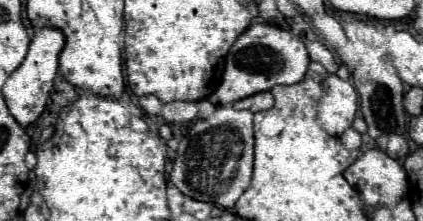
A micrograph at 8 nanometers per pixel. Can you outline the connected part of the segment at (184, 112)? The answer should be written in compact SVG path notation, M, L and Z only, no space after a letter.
M171 102L171 104L165 104L163 106L163 118L167 122L175 122L175 124L181 124L181 122L189 122L189 120L195 120L197 118L197 102Z

